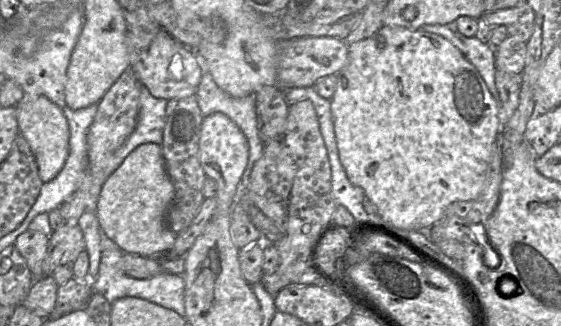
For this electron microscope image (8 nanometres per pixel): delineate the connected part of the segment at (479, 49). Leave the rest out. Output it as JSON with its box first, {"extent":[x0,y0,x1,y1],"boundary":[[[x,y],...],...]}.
{"extent":[421,21,499,102],"boundary":[[[456,21],[448,24],[426,24],[421,30],[440,35],[456,46],[478,70],[484,79],[494,99],[499,102],[499,92],[496,87],[495,48],[483,43],[476,36],[466,37],[457,27]]]}

